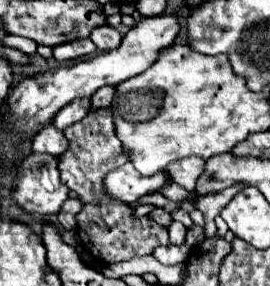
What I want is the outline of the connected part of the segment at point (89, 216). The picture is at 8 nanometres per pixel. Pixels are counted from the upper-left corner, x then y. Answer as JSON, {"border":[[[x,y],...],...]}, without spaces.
{"border":[[[96,109],[90,111],[82,121],[72,123],[64,129],[64,135],[70,139],[70,147],[64,155],[60,155],[60,177],[62,183],[78,193],[82,201],[82,209],[76,215],[78,235],[84,245],[90,249],[92,257],[104,263],[120,263],[132,257],[142,257],[152,253],[160,245],[168,245],[168,229],[158,225],[150,217],[134,217],[134,211],[128,203],[122,203],[106,193],[104,177],[106,173],[120,167],[130,159],[128,153],[122,151],[122,143],[116,137],[112,109]]]}

